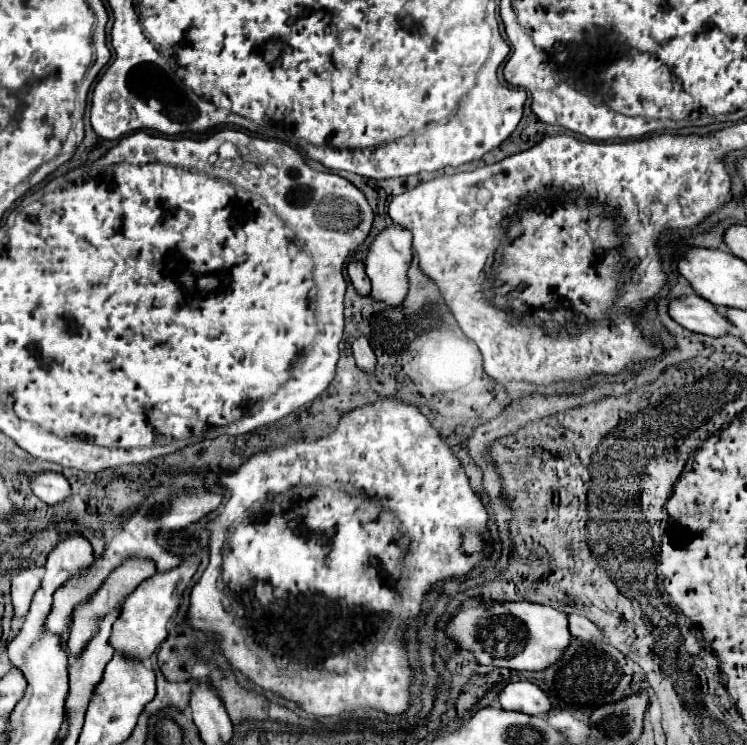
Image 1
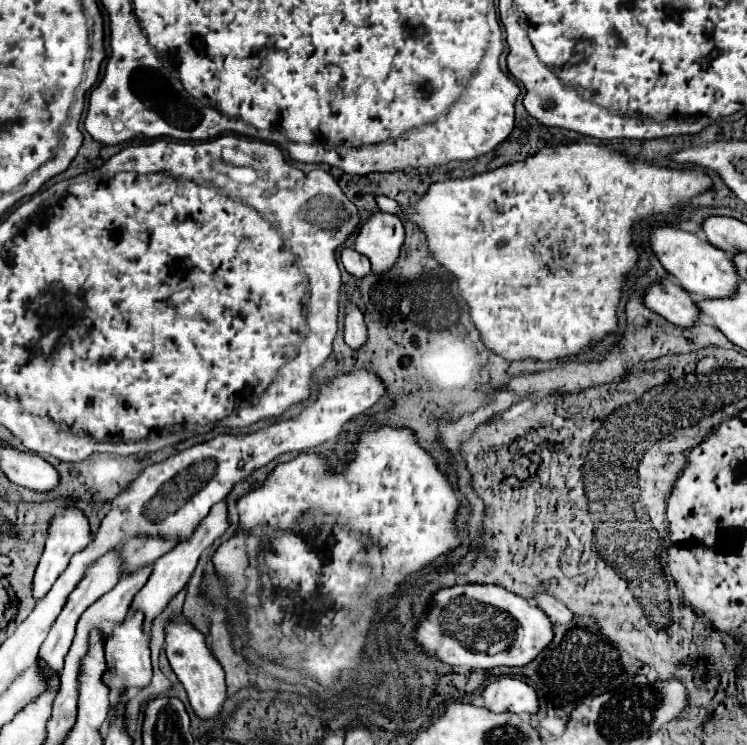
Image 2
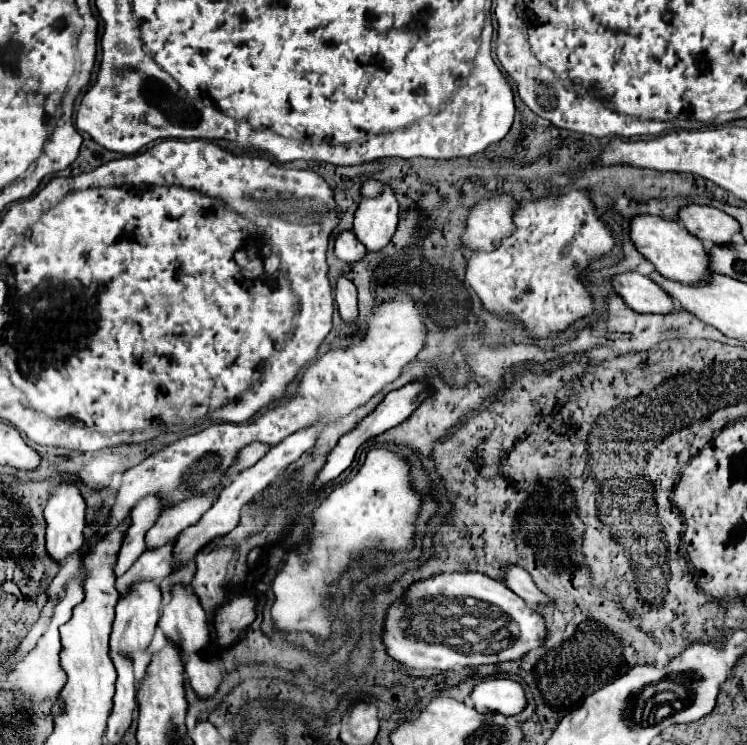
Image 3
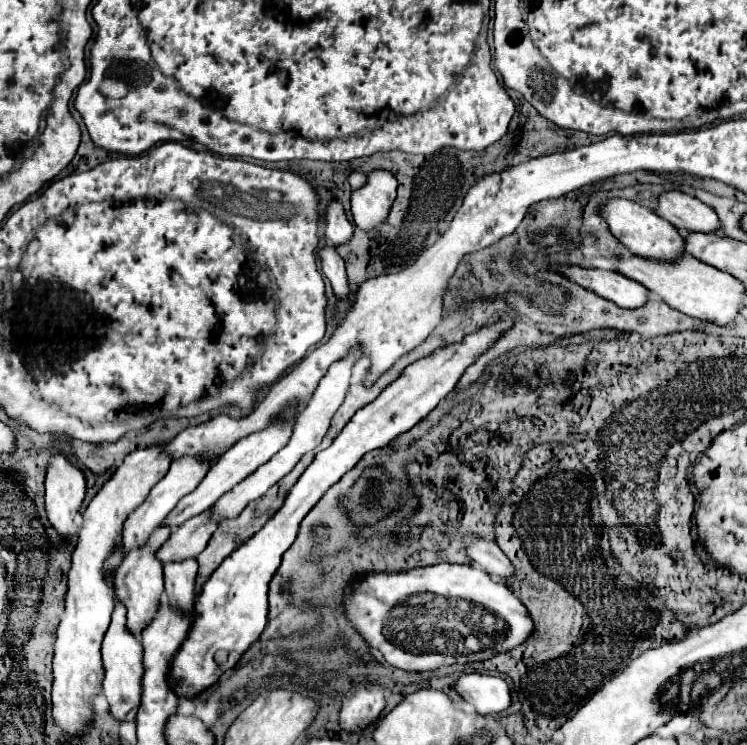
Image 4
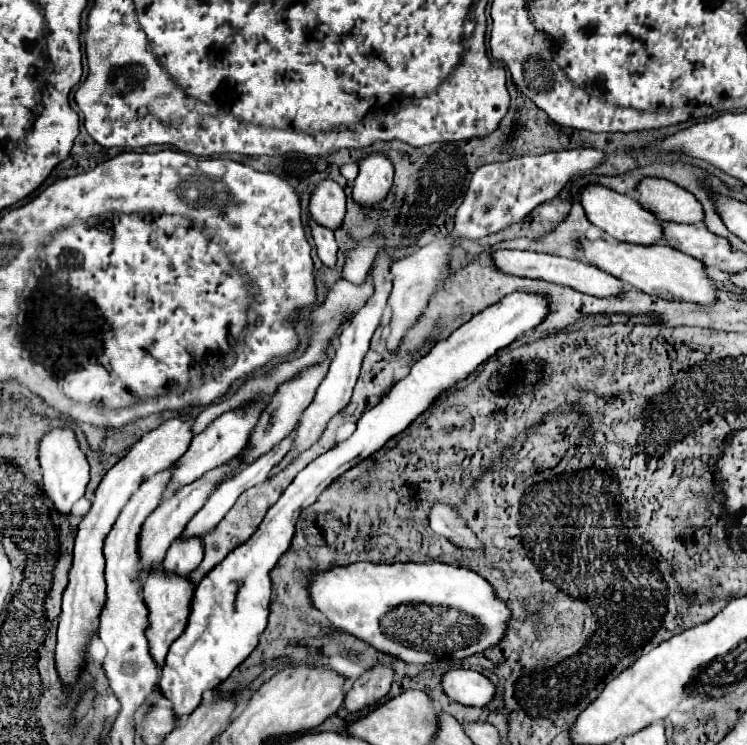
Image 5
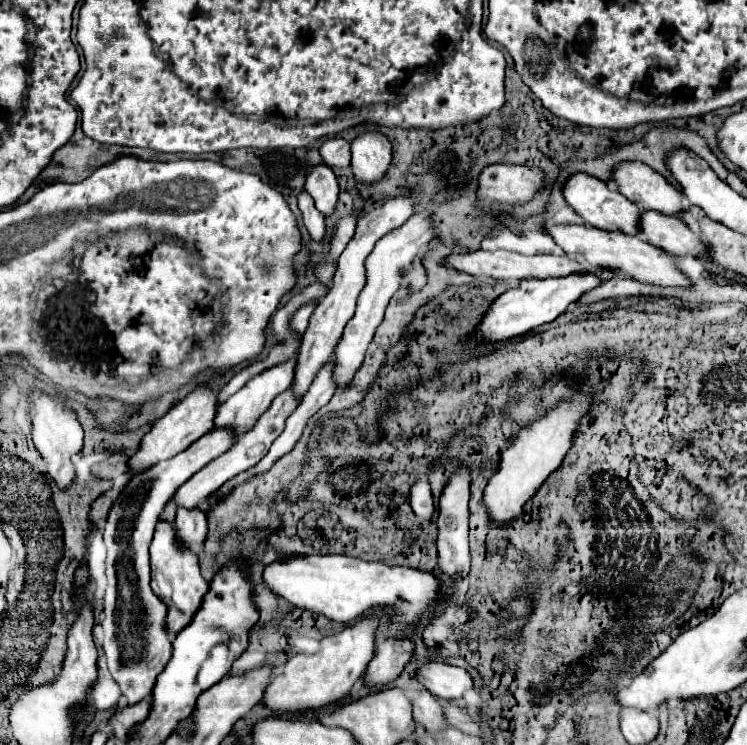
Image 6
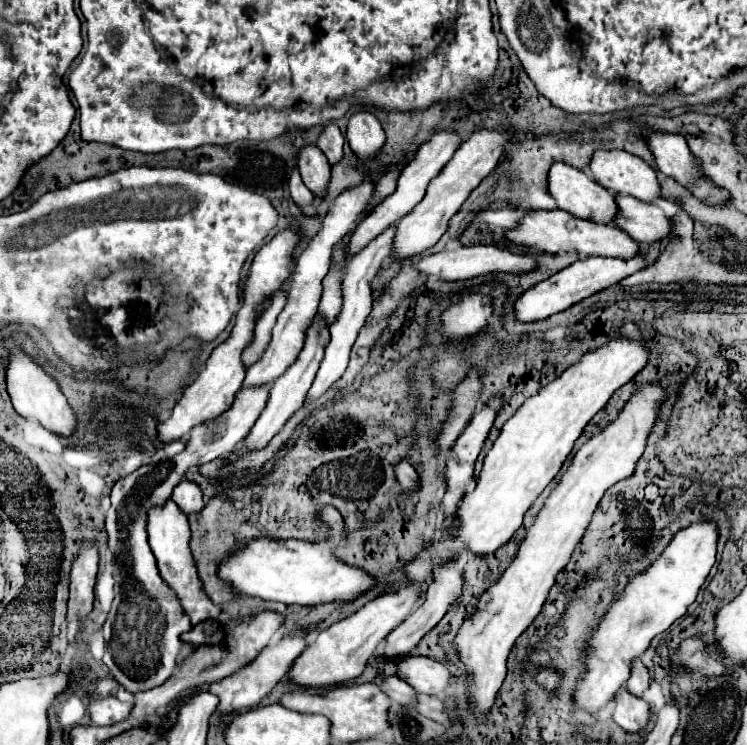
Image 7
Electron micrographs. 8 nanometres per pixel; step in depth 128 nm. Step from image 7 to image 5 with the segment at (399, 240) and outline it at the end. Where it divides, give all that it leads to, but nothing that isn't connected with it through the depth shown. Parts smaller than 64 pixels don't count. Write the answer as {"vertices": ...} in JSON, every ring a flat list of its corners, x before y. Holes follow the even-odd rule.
{"vertices":[[382,252,382,254,378,256,378,260,374,262,372,276,374,276,376,292,372,294,372,298,368,300,368,304,366,304,360,312,356,312,356,316,352,318,352,322,350,322,350,324,344,328,344,332,340,334,340,338,338,338,338,348,336,348,336,354,334,354,334,358,332,358,332,362,330,362,328,374,326,374,326,378,322,380,322,384,318,386,318,392,316,392,312,404,306,408,306,412,302,414,302,420,300,420,300,424,298,424,298,428,296,428,294,446,292,446,292,450,282,458,282,462,276,464,276,466,270,470,268,478,272,478,272,476,276,476,278,472,282,472,286,466,292,464,292,460,294,460,298,454,302,454,302,452,308,450,312,444,316,444,316,442,320,440,322,432,326,430,328,422,332,420,332,416,338,414,342,408,348,406,348,400,350,400,350,396,352,396,352,388,354,388,354,384,356,384,356,380,358,380,358,374,360,374,362,358,364,358,364,354,366,354,368,348,370,348,370,338,372,338,374,330,378,328,378,324,380,324,380,320,382,320,382,314,384,314,384,308,386,308,386,300,388,300,388,292,390,292,388,268,390,268,392,262,394,262,394,260,390,258,390,252]]}

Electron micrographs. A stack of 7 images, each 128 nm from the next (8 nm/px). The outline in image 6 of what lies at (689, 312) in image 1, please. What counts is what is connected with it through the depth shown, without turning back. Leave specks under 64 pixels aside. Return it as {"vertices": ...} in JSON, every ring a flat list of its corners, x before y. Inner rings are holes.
{"vertices":[[476,250,466,254,452,254,448,256,448,266,462,270,472,276,492,276,492,278,550,278,550,276,570,276,570,274,584,274,588,272,582,264,566,258,566,256,526,256,520,252,510,250]]}

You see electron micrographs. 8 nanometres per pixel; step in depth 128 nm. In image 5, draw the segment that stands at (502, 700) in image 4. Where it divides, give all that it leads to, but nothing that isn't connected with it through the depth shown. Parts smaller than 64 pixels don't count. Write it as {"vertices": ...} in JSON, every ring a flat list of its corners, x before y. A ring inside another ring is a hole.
{"vertices":[[450,670,442,678,442,688,444,692,454,700,464,706,478,706,484,708,486,704,492,702,496,688,480,672,474,670]]}

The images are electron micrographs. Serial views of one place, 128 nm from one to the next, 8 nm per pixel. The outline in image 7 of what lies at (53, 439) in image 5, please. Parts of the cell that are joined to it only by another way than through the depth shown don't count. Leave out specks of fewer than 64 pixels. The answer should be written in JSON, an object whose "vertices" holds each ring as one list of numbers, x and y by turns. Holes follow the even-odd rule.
{"vertices":[[14,348,12,356,10,356,10,364,8,364,8,372,6,374,8,374,8,394,12,398,14,410,20,416,28,416,28,418,38,420,46,430,50,430,50,432,54,432,54,434,58,434,62,438,68,438,68,436,74,434,76,424,78,424,76,414,70,408,66,396,60,392,56,380,52,376,48,376,42,366,38,366,20,348]]}

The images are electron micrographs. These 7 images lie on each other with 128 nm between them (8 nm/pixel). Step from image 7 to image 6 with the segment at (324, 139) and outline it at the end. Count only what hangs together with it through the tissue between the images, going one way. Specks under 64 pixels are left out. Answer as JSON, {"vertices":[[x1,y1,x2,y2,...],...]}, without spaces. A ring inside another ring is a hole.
{"vertices":[[342,138,326,140,320,148,320,154,324,162,332,168,346,168,350,166,350,144]]}

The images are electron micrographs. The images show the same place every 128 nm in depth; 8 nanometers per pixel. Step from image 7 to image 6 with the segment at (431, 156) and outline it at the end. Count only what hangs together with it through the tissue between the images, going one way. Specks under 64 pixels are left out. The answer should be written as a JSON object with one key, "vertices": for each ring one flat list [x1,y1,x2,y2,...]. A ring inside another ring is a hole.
{"vertices":[[392,198,392,200,386,200,380,208,374,208,368,216,358,220,354,238,348,242,348,246,344,248,344,252,338,258,336,274,334,274,334,286,332,286,330,294,326,298,322,298,320,304,316,306,316,310,314,310,314,314,310,318,310,326,304,332,300,356,298,356,298,362,296,362,296,368,294,368,294,378,292,378,292,384,290,384,290,390,292,390,292,394,298,400,302,400,302,396,308,392,308,388,314,382,318,370,332,360,336,344,338,344,338,340,342,336,342,330,344,330,346,322,356,312,358,296,360,296,360,292,362,292,362,288,366,284,364,262,366,262,368,252,372,252,374,244,382,236,386,236,388,232,400,228,412,216,412,208,414,208,414,204,408,204,408,200,396,200,396,198]]}

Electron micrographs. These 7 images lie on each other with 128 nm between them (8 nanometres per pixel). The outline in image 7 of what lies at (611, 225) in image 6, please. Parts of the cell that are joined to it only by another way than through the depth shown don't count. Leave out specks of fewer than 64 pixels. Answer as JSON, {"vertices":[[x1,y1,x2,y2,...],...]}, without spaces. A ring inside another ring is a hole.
{"vertices":[[554,164,548,174,548,190,554,196,554,200,558,202,560,210,566,210,576,218,584,218,584,220,590,218,592,222,600,222,600,224,614,224,614,218,618,214,616,196,610,190,602,188,586,172,576,170,568,164]]}

